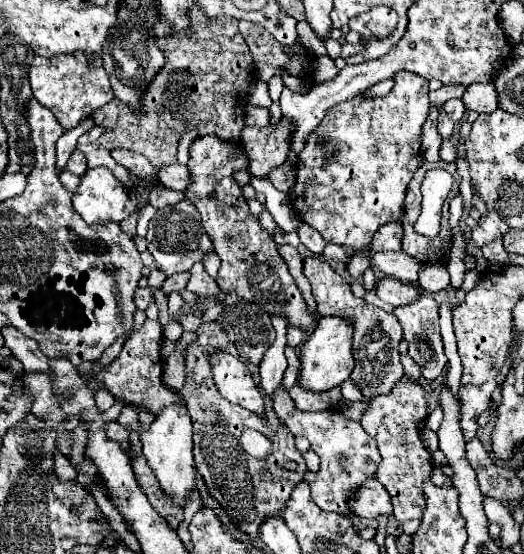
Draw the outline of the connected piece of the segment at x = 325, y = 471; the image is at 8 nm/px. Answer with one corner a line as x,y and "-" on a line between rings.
280,383
278,389
272,395
274,411
280,419
290,419
288,429
294,435
304,435
312,443
312,451
320,457
320,471
310,473
306,471
306,481
312,489
312,499
324,509
332,513
340,513
352,519
352,509
348,507
348,501
364,483
376,473
376,467
380,463
380,453
376,447
376,441
364,433
362,425
358,421
348,419
342,411
330,407
324,411
298,411
292,397

